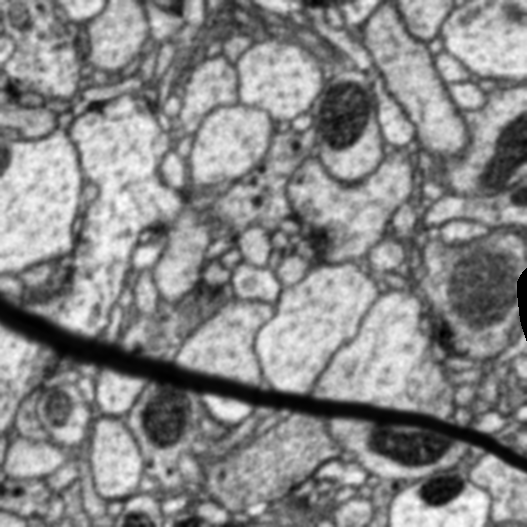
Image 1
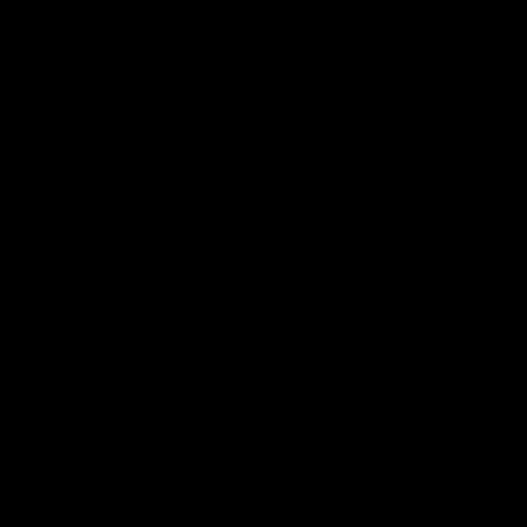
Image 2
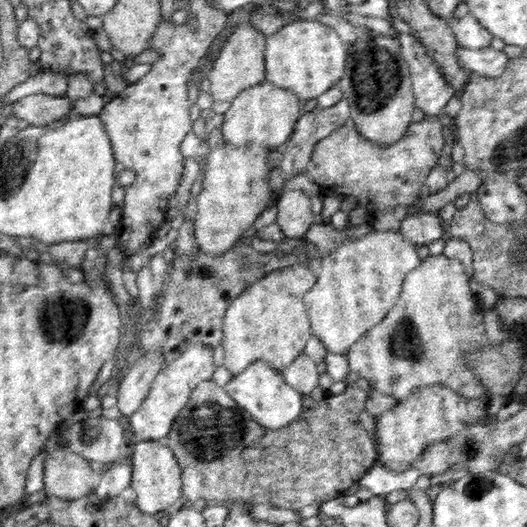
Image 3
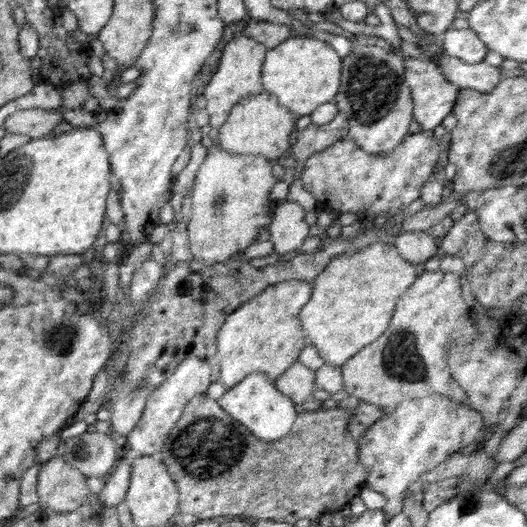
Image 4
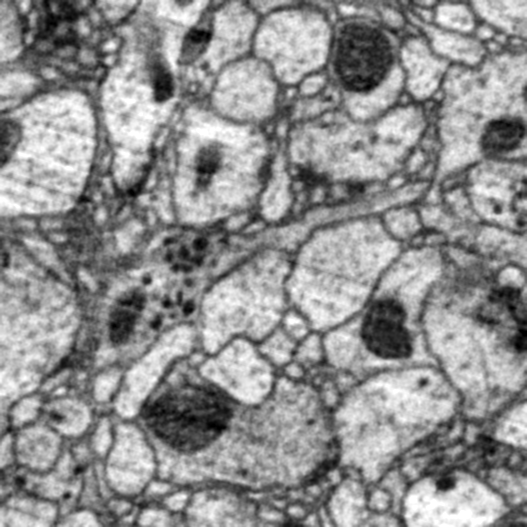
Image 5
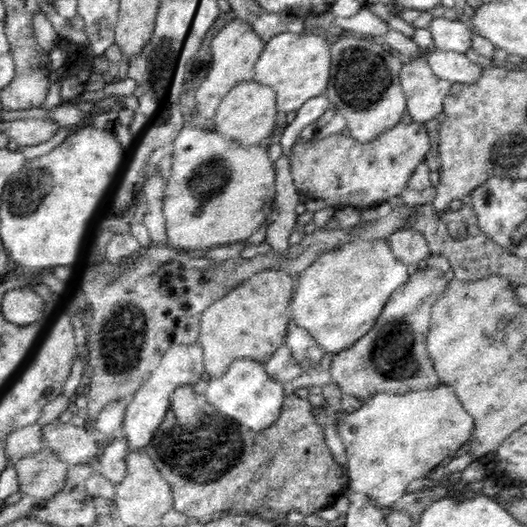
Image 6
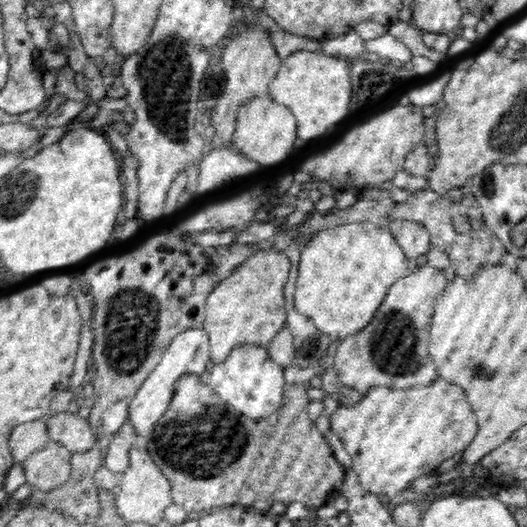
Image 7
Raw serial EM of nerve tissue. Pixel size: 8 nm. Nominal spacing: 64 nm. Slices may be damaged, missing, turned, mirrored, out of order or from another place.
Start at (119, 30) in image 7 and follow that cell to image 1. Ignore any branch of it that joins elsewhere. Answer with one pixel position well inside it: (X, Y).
(114, 38)

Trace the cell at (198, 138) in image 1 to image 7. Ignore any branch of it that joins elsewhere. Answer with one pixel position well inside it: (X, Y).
(265, 131)

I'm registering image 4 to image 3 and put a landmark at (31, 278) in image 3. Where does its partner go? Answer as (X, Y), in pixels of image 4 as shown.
(27, 292)

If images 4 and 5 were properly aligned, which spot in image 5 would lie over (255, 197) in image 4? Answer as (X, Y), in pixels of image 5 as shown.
(242, 166)

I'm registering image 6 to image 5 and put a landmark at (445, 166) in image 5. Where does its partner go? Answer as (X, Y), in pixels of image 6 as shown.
(450, 188)

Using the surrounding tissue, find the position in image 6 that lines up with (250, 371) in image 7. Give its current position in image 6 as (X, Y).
(247, 381)

